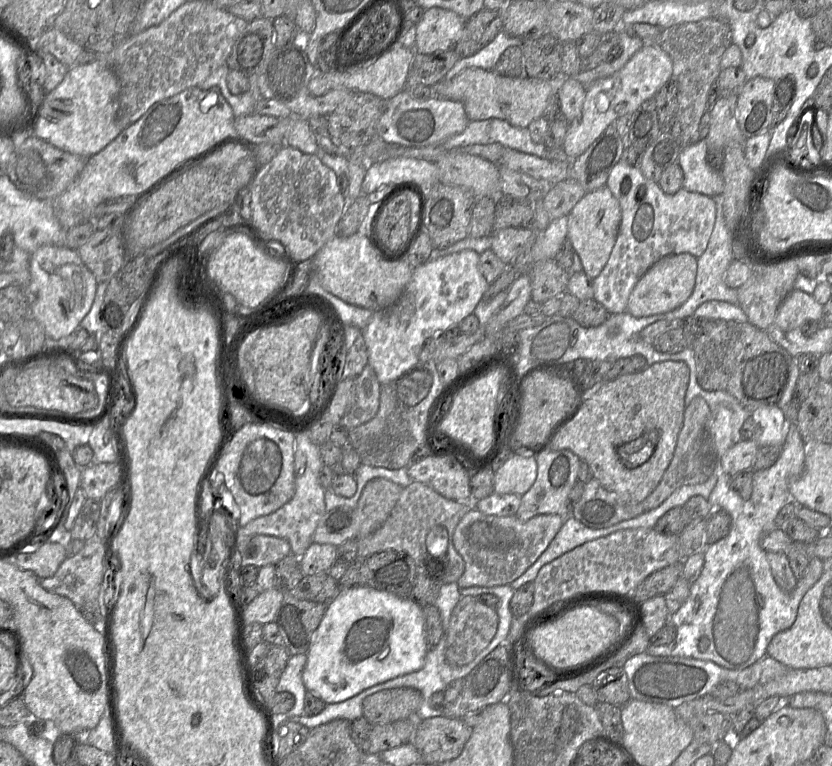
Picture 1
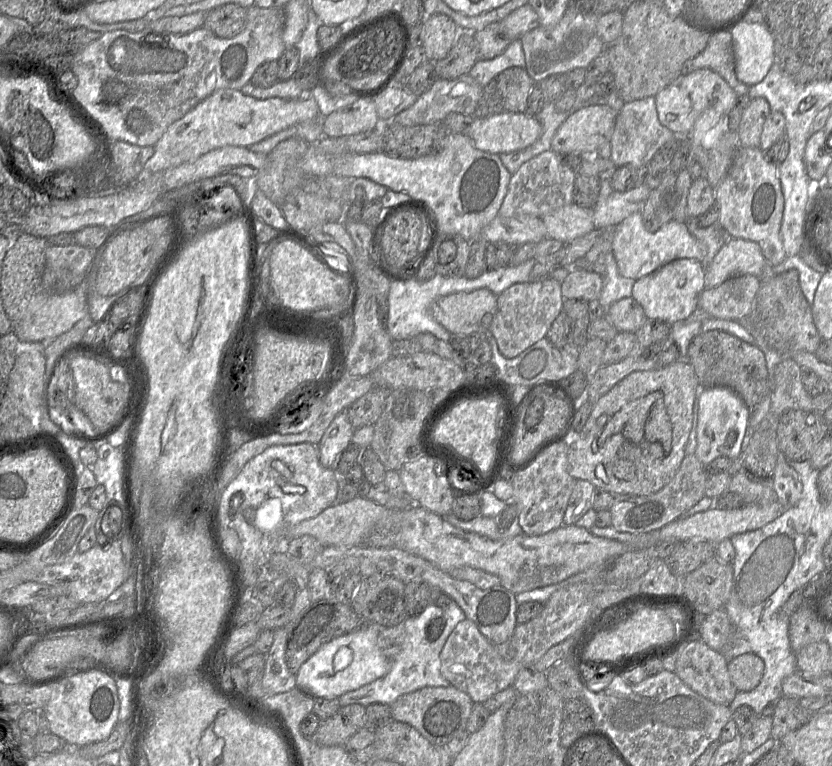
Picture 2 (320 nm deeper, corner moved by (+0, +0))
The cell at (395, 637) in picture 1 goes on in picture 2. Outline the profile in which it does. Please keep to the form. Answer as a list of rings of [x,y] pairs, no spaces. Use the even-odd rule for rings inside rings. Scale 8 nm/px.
[[[362,624],[358,629],[323,644],[299,668],[296,688],[313,698],[335,699],[381,677],[390,669],[391,660],[378,646],[380,627]]]

